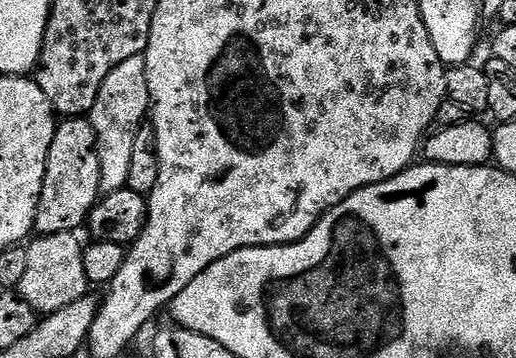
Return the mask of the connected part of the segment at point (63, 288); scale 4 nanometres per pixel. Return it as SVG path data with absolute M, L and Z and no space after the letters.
M73 231L55 235L38 235L26 247L28 266L24 272L24 281L20 281L16 291L24 301L28 301L28 305L32 305L32 309L37 311L39 316L54 314L57 310L64 309L66 305L88 295L82 256L84 243L83 240L78 240L78 237Z

